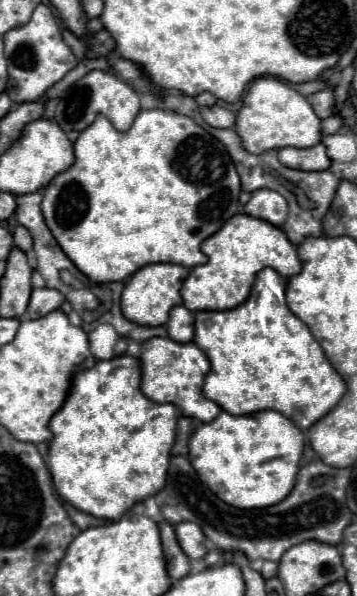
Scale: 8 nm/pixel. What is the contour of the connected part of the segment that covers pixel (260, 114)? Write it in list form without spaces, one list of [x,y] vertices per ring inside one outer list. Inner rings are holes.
[[[258,77],[252,81],[236,117],[236,133],[250,153],[264,153],[280,147],[312,147],[324,137],[322,119],[314,113],[310,101],[286,81],[274,77]]]

